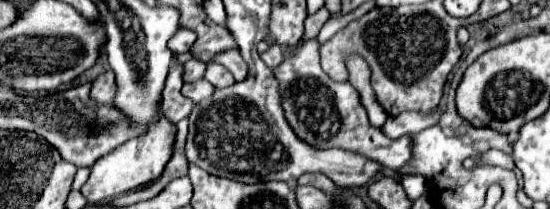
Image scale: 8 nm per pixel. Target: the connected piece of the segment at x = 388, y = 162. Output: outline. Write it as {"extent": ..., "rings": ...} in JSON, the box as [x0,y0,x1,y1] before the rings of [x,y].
{"extent":[273,39,411,169],"rings":[[[307,39],[291,47],[283,59],[283,65],[275,67],[273,77],[279,83],[285,119],[303,143],[315,149],[337,147],[351,153],[359,153],[387,169],[399,169],[403,163],[407,163],[407,159],[411,159],[411,141],[407,135],[399,139],[387,139],[379,129],[369,123],[365,107],[359,101],[359,93],[351,87],[351,83],[335,83],[329,79],[329,75],[325,75],[319,65],[317,39]]]}

